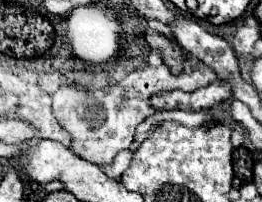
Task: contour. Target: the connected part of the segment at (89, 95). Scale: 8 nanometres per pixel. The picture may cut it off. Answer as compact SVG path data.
M195 55L187 59L185 71L181 75L171 75L169 67L141 67L129 73L121 83L109 85L99 91L83 91L77 87L61 87L53 93L53 115L59 121L59 125L71 135L71 151L75 151L79 157L89 159L91 163L99 167L107 167L107 163L113 163L115 155L123 149L129 149L133 141L135 127L153 115L153 107L149 103L149 97L159 91L195 91L201 87L207 87L217 79L215 71L211 67L203 65Z

